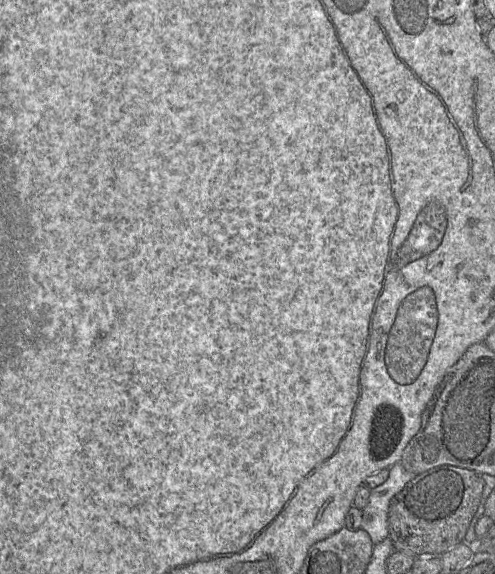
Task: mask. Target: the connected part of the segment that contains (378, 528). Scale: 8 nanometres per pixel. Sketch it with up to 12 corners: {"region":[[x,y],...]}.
{"region":[[398,462],[370,490],[361,529],[373,545],[389,537],[391,501],[415,476]]}

